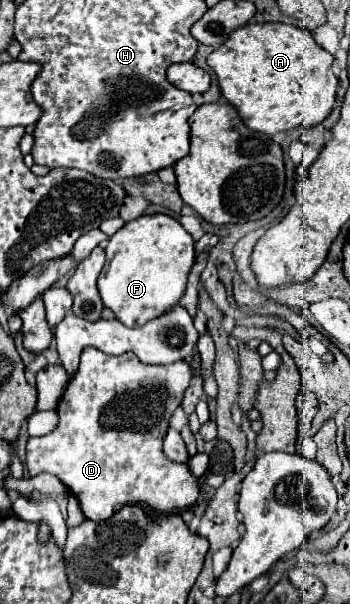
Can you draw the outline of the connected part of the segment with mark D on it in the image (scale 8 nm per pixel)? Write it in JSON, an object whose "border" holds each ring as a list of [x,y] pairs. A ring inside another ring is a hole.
{"border":[[[86,347],[82,351],[82,357],[80,357],[80,367],[74,373],[74,377],[70,377],[70,381],[68,381],[68,385],[66,385],[66,389],[62,393],[62,399],[60,399],[60,403],[56,407],[56,413],[58,413],[56,429],[50,431],[48,435],[30,437],[28,439],[28,445],[26,445],[26,467],[30,471],[30,475],[40,475],[40,473],[56,475],[76,495],[76,499],[82,505],[82,511],[84,511],[86,519],[90,519],[90,521],[106,521],[120,505],[144,505],[144,507],[152,509],[154,513],[174,513],[174,511],[184,511],[184,509],[192,507],[196,503],[196,499],[198,499],[198,493],[200,493],[198,477],[190,471],[188,463],[170,461],[162,453],[162,441],[164,441],[164,435],[166,435],[166,429],[168,429],[168,421],[170,421],[172,413],[176,411],[176,407],[180,405],[190,379],[192,379],[192,371],[190,371],[186,361],[176,361],[176,363],[170,363],[170,365],[144,365],[144,363],[138,361],[136,355],[112,357],[112,355],[104,355],[102,351],[98,351],[94,347]]]}

